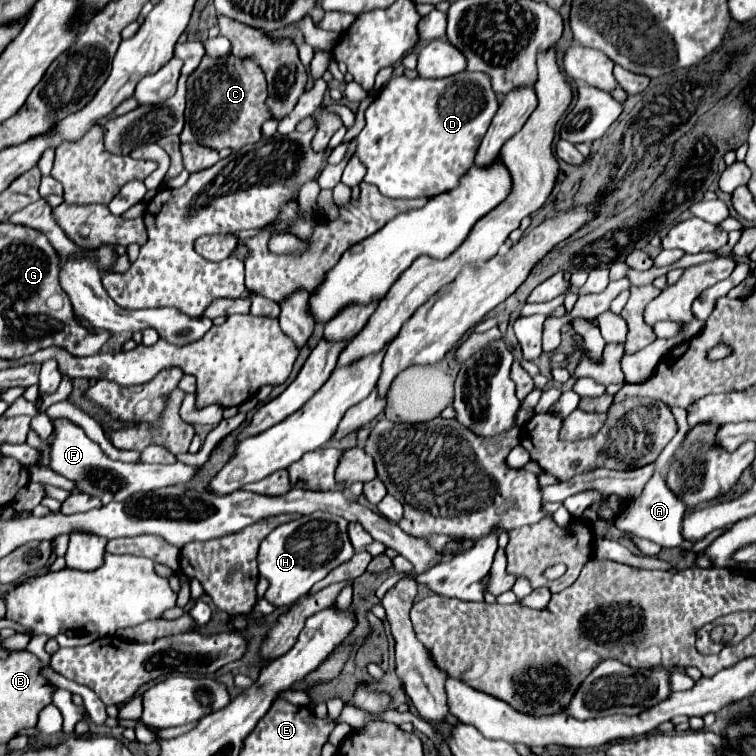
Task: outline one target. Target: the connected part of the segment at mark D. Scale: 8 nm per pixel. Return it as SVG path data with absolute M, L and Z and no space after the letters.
M459 72L455 76L449 76L449 78L443 78L443 80L427 80L427 78L415 78L415 80L409 80L405 76L399 76L399 78L391 78L385 86L385 90L381 88L379 96L375 98L375 102L365 110L365 128L361 130L361 134L357 136L357 156L361 158L361 162L367 166L367 174L365 174L365 182L367 184L373 184L379 188L379 192L387 198L433 198L441 192L447 192L447 190L453 190L459 182L459 178L473 166L475 162L475 154L477 154L477 148L481 144L481 138L485 136L495 112L497 112L499 104L497 104L497 98L495 98L495 92L491 90L491 82L489 82L489 76L487 74L481 74L481 72Z

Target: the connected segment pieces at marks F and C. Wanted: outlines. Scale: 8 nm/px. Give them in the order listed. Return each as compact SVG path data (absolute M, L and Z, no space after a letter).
M53 420L53 426L57 432L57 438L51 446L49 468L69 480L75 480L81 492L89 496L97 496L103 504L109 504L111 500L121 502L135 492L149 492L149 490L163 488L163 486L187 484L199 472L197 466L187 466L183 462L165 466L165 464L125 464L119 460L111 460L101 452L101 448L93 440L85 436L81 428L77 428L69 420Z
M231 54L221 58L205 56L199 68L187 80L185 128L179 138L181 142L197 142L215 150L239 150L245 144L255 144L263 136L263 122L271 118L265 100L267 82L257 62L241 60Z

